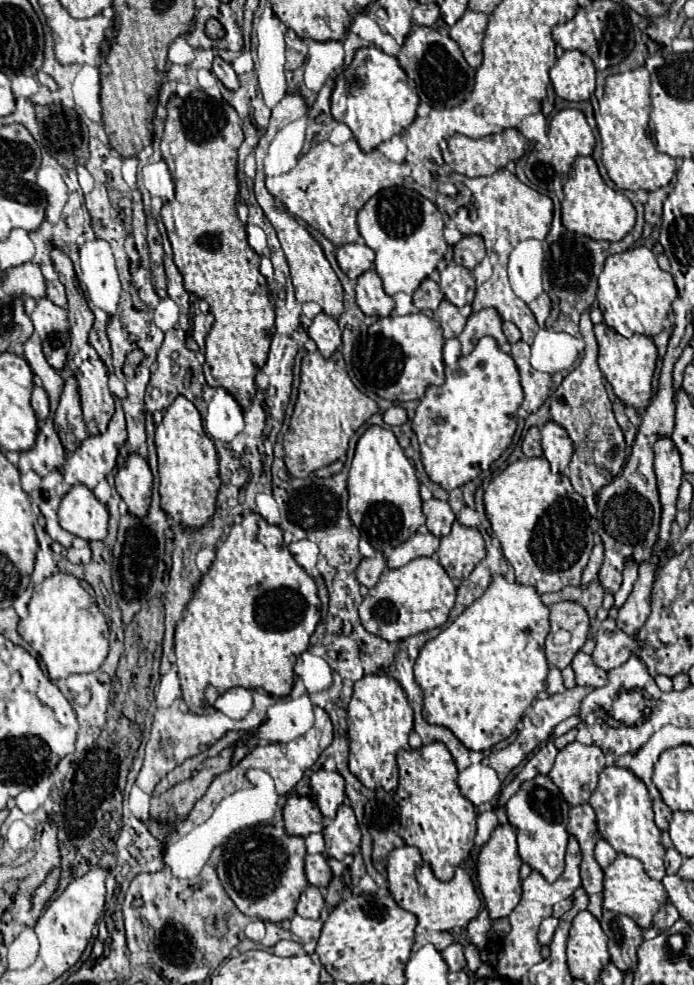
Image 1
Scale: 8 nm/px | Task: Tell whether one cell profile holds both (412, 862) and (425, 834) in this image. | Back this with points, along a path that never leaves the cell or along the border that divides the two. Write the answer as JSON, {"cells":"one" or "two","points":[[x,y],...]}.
{"cells":"two","points":[[405,845],[417,847],[421,856],[431,865],[433,874],[443,882],[452,880],[456,867],[462,864]]}

